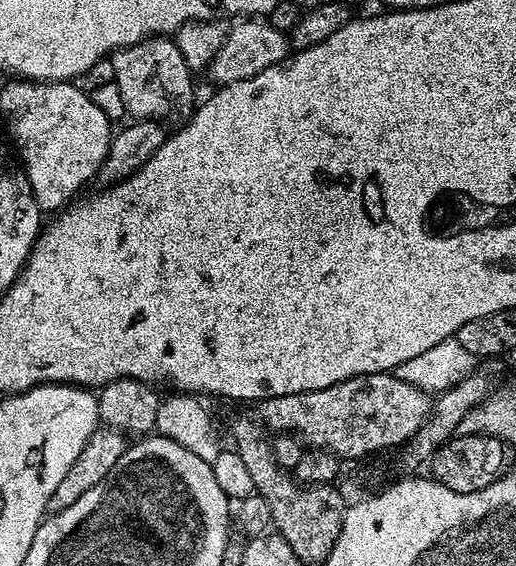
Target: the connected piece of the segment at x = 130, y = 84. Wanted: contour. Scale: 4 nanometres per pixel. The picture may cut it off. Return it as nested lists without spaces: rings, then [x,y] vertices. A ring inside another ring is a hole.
[[[166,36],[148,37],[141,44],[133,44],[130,47],[120,48],[112,53],[110,62],[113,68],[113,83],[118,86],[119,94],[122,96],[124,111],[132,118],[139,119],[165,119],[164,116],[170,112],[174,114],[189,115],[194,102],[194,78],[193,71],[182,58],[182,52],[177,48],[173,39]]]

